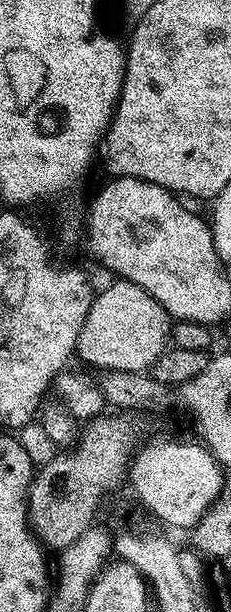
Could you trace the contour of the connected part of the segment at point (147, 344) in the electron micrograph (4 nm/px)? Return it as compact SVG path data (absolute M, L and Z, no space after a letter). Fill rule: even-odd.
M118 279L117 284L96 293L91 310L87 310L87 322L79 330L76 359L90 369L101 368L105 372L144 372L165 352L171 340L171 317L167 310L147 290Z

